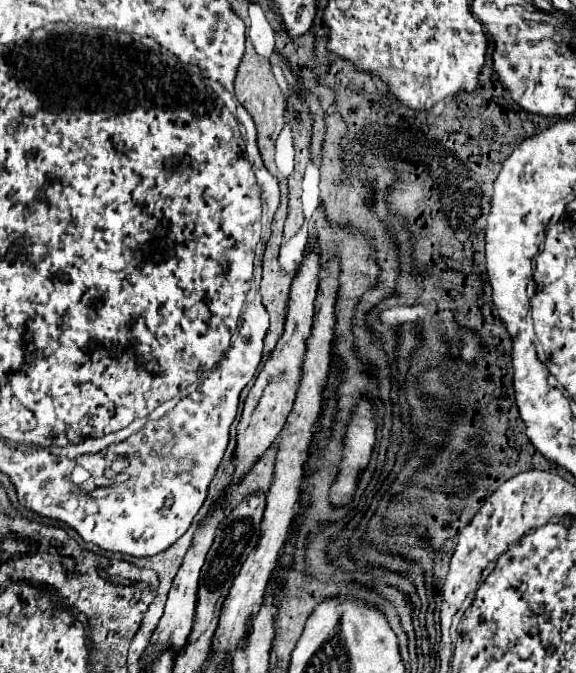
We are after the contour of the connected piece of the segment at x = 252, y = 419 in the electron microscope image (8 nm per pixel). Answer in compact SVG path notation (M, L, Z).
M317 248L315 254L309 254L301 260L299 272L295 282L291 284L291 294L289 294L289 314L285 320L285 332L277 342L277 348L271 352L269 360L265 362L263 370L259 372L255 386L251 388L247 400L245 400L245 410L243 418L237 428L237 462L235 462L235 474L233 482L237 482L249 468L251 464L277 440L299 390L301 374L303 374L303 360L307 352L307 340L311 336L311 322L313 322L313 308L315 308L315 296L317 296L317 286L319 286L319 258L317 258Z

